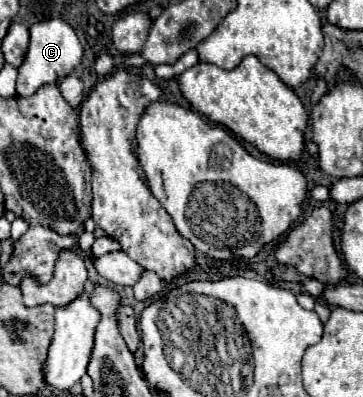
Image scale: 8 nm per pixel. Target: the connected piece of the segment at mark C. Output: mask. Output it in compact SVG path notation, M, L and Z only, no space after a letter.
M48 19L48 21L40 21L40 23L32 25L30 43L28 43L22 65L18 67L18 83L16 83L18 95L30 97L42 85L56 83L58 79L72 73L72 69L76 65L80 65L80 59L82 59L82 45L74 33L74 29L68 23L64 23L60 19Z

